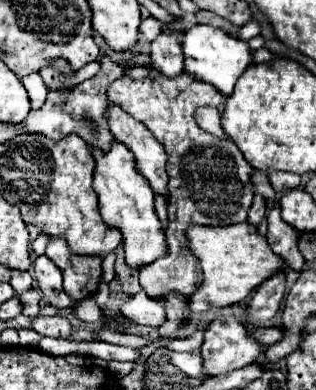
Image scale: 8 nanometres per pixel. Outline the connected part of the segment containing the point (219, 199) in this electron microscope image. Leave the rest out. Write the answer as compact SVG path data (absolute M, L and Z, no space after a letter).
M131 66L129 70L125 70L125 74L107 88L107 96L109 100L121 104L123 110L127 110L133 118L141 120L169 154L169 224L165 228L167 254L155 260L153 264L141 268L139 282L151 298L165 294L165 290L177 290L189 296L193 292L193 286L201 282L201 270L197 270L197 260L189 254L185 230L191 224L229 226L237 222L247 222L247 212L255 196L249 182L251 166L249 162L245 162L241 150L229 140L221 140L213 134L207 134L195 122L197 108L219 108L225 98L221 92L215 90L215 86L197 82L185 72L177 78L167 78L149 66Z

